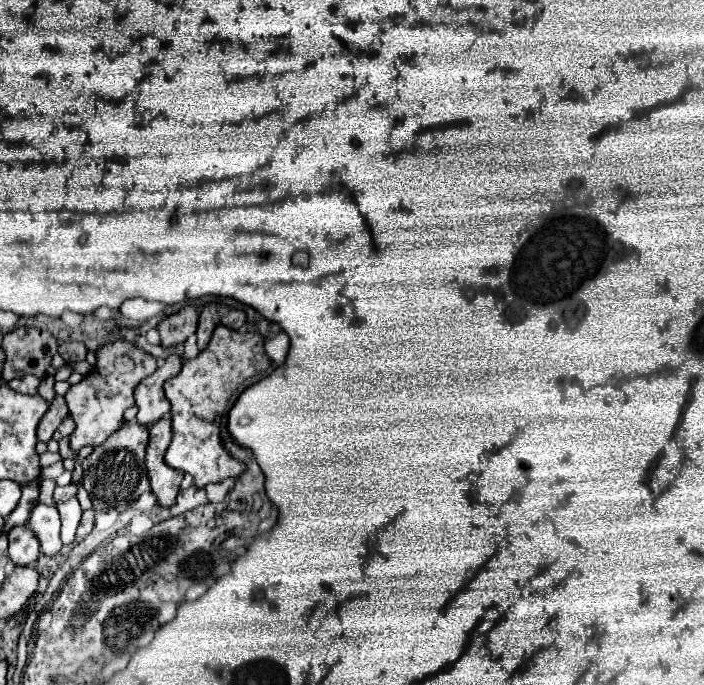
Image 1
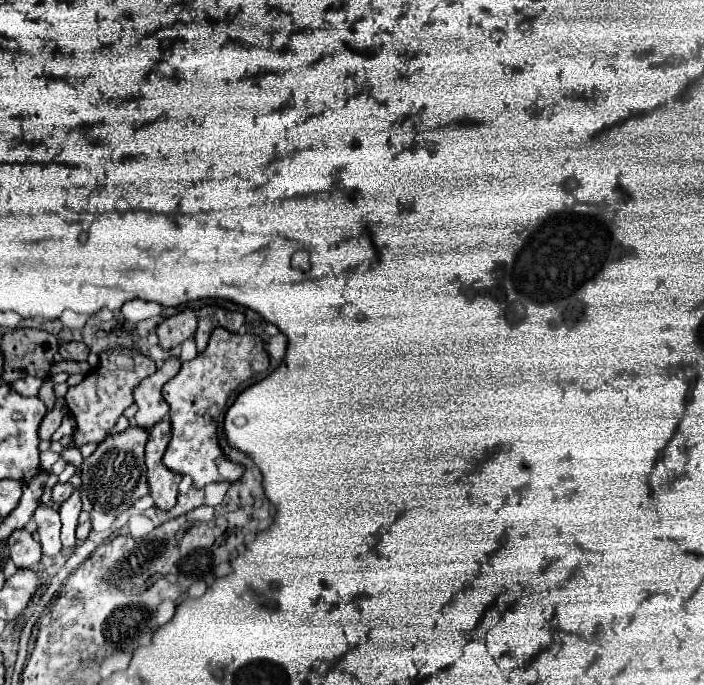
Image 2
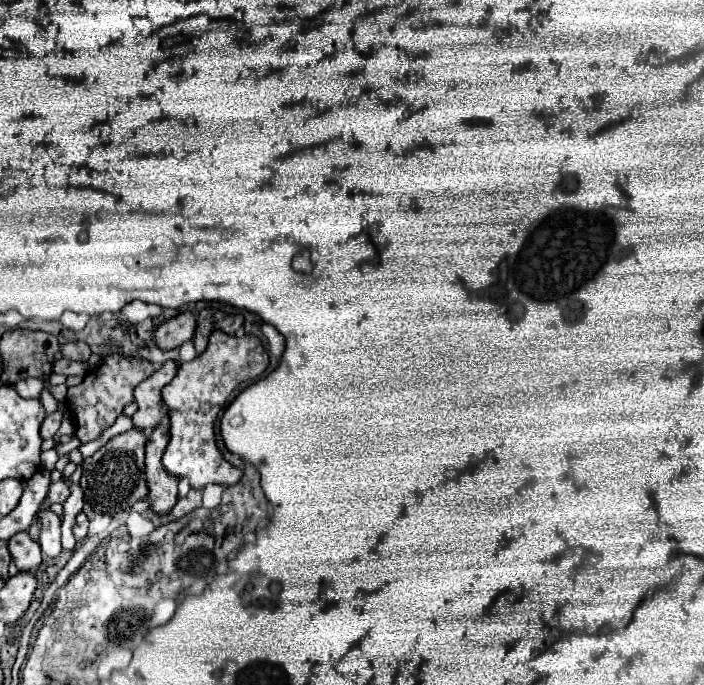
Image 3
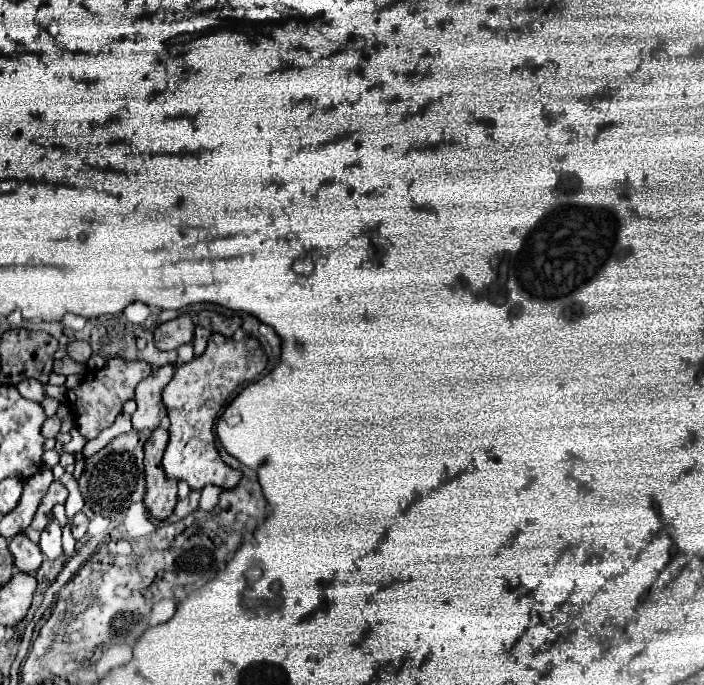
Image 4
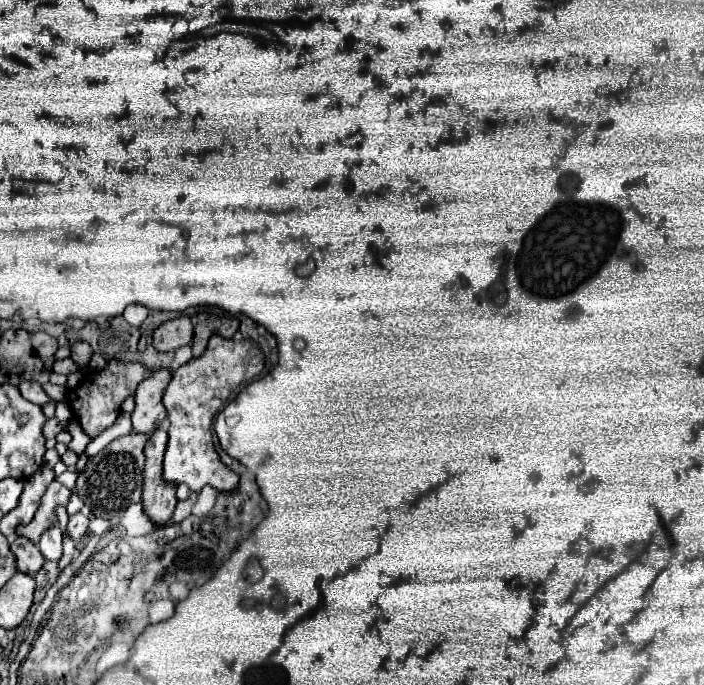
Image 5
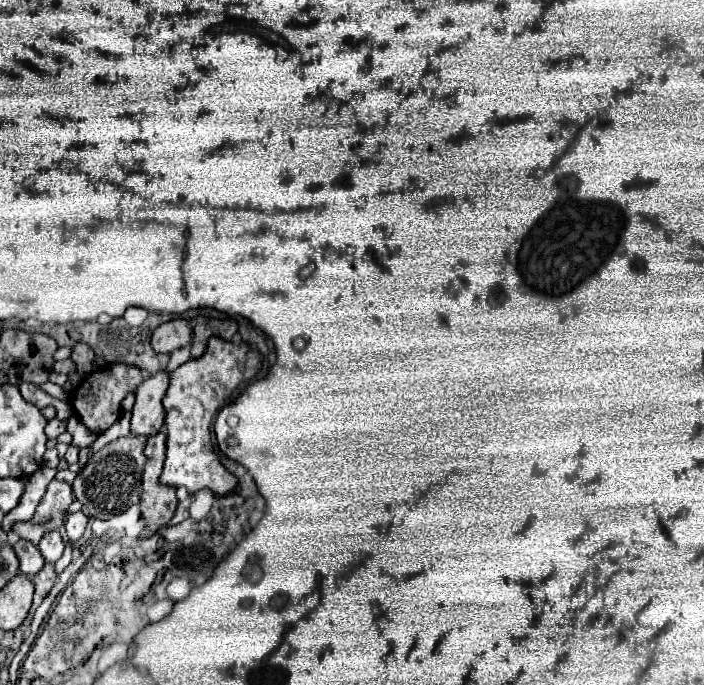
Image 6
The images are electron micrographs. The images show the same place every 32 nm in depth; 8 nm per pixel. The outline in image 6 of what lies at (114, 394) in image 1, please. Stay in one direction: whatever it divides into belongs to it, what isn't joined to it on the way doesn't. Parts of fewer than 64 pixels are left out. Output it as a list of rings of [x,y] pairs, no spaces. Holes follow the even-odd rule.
[[[108,364],[104,370],[94,370],[84,376],[80,382],[82,386],[72,394],[70,402],[74,408],[74,414],[82,420],[82,424],[92,432],[100,434],[106,428],[110,428],[118,416],[120,416],[120,402],[136,390],[136,386],[144,380],[144,374],[138,366],[128,366],[128,364]]]

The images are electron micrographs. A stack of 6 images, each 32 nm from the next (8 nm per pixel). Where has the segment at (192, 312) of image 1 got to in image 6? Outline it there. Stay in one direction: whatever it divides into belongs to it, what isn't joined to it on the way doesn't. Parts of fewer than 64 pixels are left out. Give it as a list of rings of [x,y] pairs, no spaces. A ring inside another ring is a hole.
[[[176,318],[170,322],[160,324],[152,334],[152,348],[156,352],[172,352],[176,348],[190,346],[192,340],[192,326],[184,318]]]

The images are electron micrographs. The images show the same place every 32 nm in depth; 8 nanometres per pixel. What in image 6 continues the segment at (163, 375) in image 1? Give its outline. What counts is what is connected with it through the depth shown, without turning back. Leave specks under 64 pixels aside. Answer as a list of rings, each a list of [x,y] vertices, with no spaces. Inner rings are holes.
[[[160,370],[136,388],[136,404],[132,408],[132,434],[154,436],[164,424],[162,398],[168,388],[168,372]]]

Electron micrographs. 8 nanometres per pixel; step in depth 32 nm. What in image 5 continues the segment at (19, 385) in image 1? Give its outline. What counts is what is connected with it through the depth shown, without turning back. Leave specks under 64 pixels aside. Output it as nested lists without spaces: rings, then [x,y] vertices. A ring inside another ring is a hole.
[[[34,380],[20,384],[20,386],[18,386],[18,390],[20,390],[20,394],[22,394],[26,400],[30,400],[30,402],[34,402],[34,404],[38,404],[38,406],[42,406],[44,402],[48,402],[48,400],[50,400],[50,398],[46,396],[46,392],[42,390],[42,386],[40,386],[40,384],[36,384]]]

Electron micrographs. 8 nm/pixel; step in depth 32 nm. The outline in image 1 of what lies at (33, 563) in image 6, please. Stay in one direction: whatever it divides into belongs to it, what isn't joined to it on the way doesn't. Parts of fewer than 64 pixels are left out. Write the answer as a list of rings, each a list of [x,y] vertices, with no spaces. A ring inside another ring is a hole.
[[[14,526],[8,532],[8,558],[16,566],[28,566],[36,562],[40,544],[28,526]]]

